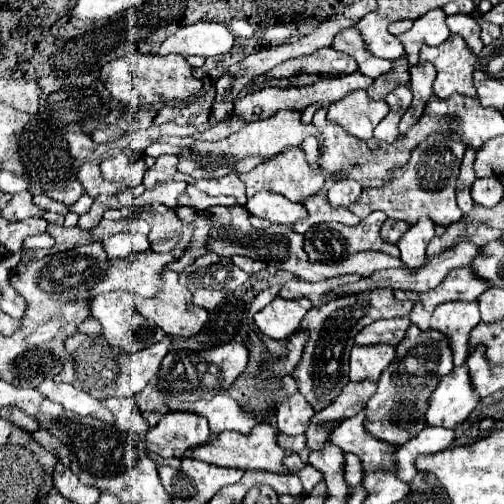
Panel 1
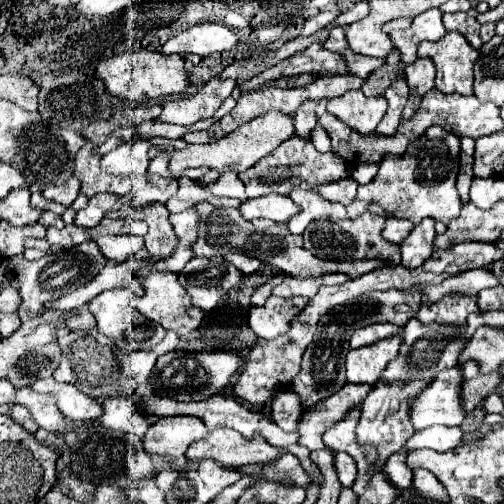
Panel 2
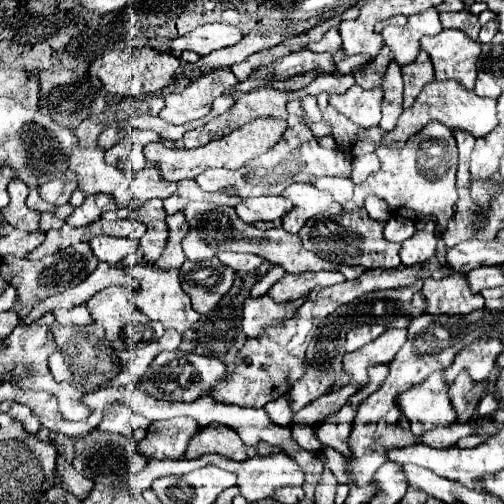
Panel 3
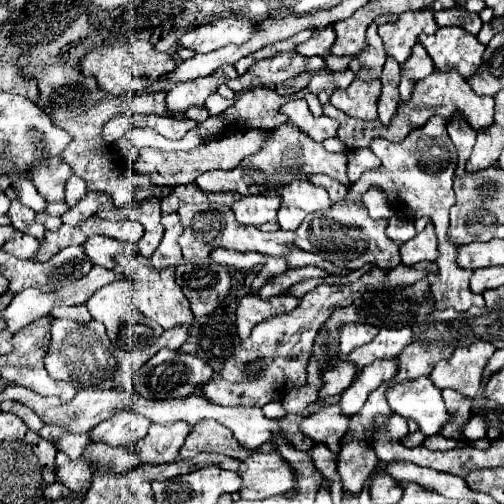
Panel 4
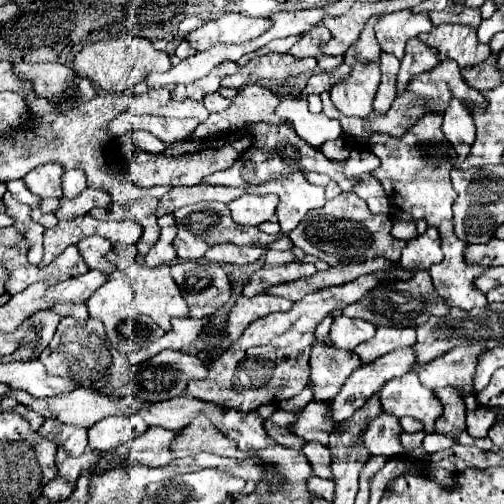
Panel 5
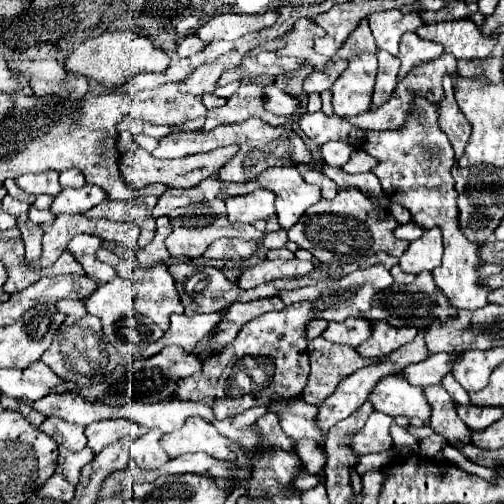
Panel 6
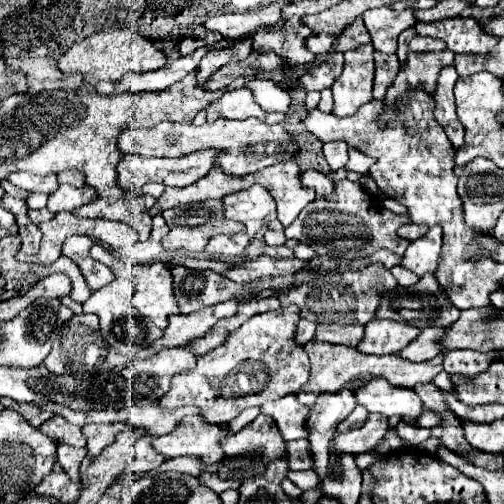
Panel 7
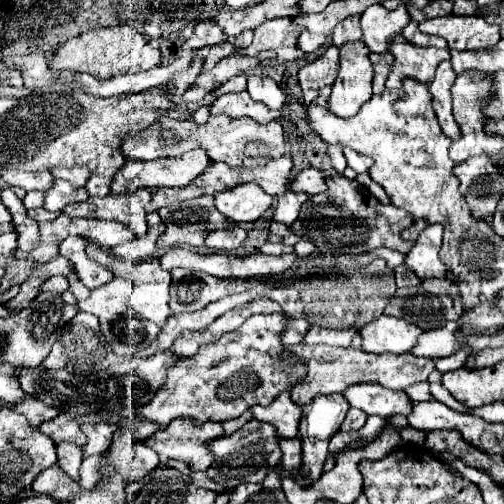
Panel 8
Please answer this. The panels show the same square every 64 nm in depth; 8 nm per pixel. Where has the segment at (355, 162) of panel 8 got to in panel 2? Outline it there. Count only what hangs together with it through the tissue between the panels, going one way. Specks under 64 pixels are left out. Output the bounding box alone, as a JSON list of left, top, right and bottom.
[352,164,378,184]

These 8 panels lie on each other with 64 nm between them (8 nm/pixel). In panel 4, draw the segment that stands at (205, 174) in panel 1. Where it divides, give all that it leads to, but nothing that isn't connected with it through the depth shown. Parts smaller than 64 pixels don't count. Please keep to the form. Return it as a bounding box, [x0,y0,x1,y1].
[136,128,274,186]

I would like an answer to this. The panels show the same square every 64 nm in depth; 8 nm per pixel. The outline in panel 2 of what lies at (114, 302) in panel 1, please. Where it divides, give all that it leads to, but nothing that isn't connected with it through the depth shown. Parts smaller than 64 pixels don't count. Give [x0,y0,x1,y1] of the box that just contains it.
[88,288,164,352]

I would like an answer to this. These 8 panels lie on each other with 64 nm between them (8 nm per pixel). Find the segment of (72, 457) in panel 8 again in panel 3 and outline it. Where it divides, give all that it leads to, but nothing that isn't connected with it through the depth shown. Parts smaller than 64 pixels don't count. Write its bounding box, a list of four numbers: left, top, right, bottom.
[56,456,94,500]

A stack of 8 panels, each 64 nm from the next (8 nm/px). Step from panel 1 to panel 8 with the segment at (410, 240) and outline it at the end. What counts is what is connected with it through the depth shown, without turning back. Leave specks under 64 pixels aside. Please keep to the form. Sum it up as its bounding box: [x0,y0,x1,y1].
[404,224,446,278]

